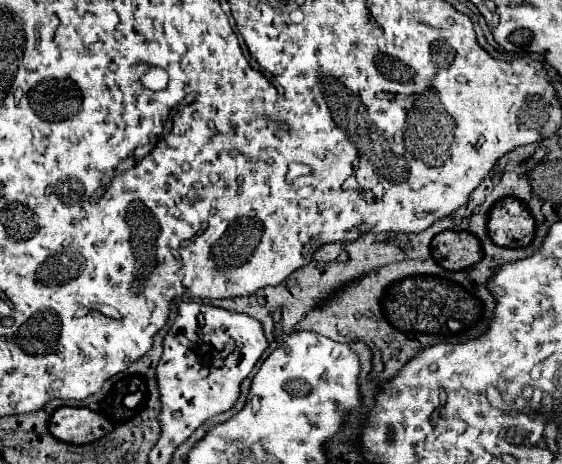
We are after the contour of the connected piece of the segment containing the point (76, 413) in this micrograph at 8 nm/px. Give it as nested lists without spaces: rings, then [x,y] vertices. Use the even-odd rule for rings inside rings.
[[[60,407],[50,417],[50,433],[72,445],[84,445],[98,441],[112,431],[114,423],[106,419],[102,413],[86,409],[86,407]]]

